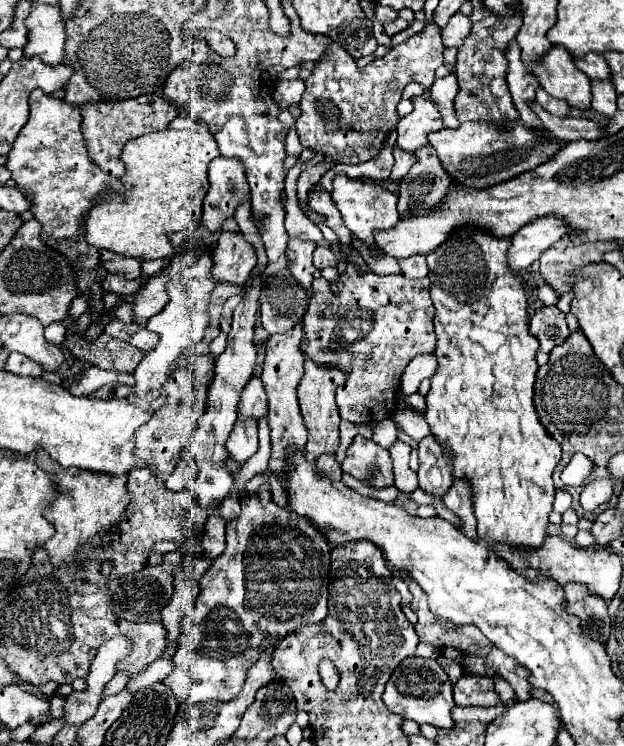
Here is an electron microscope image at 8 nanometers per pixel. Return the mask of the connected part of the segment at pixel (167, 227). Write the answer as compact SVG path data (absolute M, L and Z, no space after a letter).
M198 124L192 130L160 130L152 134L138 136L130 140L122 150L122 162L126 166L126 172L122 176L122 184L126 188L124 196L108 194L104 202L94 206L86 216L86 242L102 248L112 250L124 256L134 256L138 260L156 260L156 258L172 258L174 248L168 238L172 232L196 228L200 214L202 214L202 202L208 192L208 164L220 156L218 144L208 132L204 124Z

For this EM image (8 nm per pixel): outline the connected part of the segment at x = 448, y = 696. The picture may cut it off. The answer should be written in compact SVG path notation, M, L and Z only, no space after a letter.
M410 656L408 660L402 660L396 672L392 672L382 700L392 714L414 720L418 724L432 724L436 728L452 728L452 718L450 718L450 710L454 708L452 682L446 670L436 660L420 658L420 656Z

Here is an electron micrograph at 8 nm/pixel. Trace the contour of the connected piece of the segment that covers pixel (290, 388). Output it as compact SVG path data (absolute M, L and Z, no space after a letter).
M296 324L296 328L284 332L284 334L272 334L266 342L266 360L262 366L262 382L268 392L268 420L270 420L270 436L272 436L272 458L268 468L276 472L276 476L284 476L284 470L288 468L286 462L286 446L296 444L300 450L306 446L306 426L300 416L300 406L296 400L296 388L304 374L304 358L300 352L300 344L304 338L304 326Z

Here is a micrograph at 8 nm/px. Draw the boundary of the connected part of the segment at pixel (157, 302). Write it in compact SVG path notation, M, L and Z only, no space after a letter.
M162 272L158 276L148 278L142 284L142 288L134 294L134 318L138 324L146 324L148 318L164 310L164 306L168 304L166 284L168 284L168 276L164 276Z

